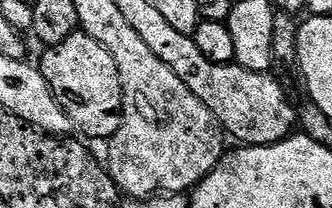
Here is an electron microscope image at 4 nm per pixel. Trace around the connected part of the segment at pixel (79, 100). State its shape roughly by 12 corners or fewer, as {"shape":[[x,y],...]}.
{"shape":[[83,33],[38,60],[81,136],[111,140],[124,113],[114,57]]}

